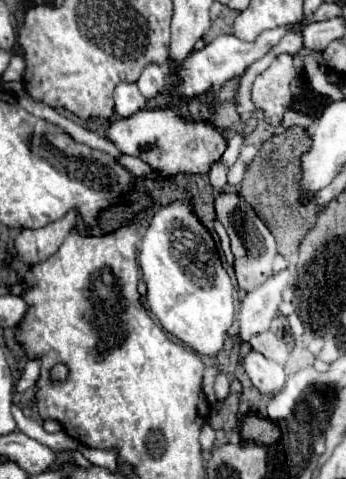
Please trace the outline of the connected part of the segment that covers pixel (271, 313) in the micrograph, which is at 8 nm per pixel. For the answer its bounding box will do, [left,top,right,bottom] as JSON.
[240,270,290,342]

